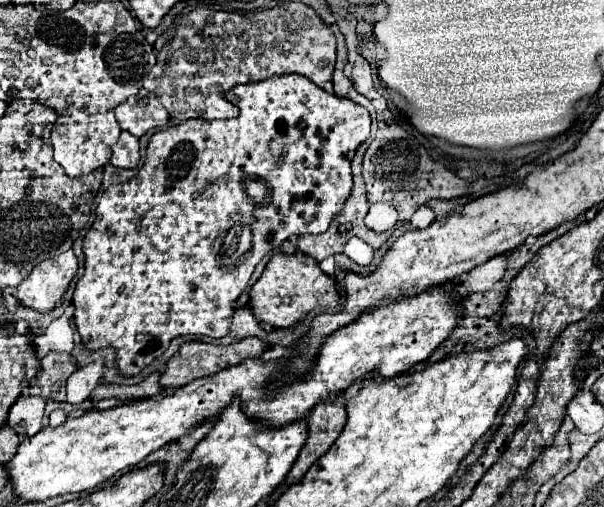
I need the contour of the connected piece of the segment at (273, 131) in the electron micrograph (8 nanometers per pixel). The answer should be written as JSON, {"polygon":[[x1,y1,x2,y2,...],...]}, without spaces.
{"polygon":[[272,76,268,80,256,82,256,84,240,84,232,88,232,92,226,92,226,98,240,108,240,114,236,118,228,120,204,120,204,118,192,118,186,122,180,122,176,126,158,130,152,134,148,148,146,148,146,160,138,174,130,178,128,182,120,186,110,186,96,208,96,220,88,234,84,236,84,276,76,282,74,290,74,322,78,326,78,332,82,336,82,342,88,350,98,350,104,346,112,346,118,352,118,370,124,376,138,374,146,364,150,364,154,358,166,352,168,344,176,336,212,336,222,338,228,334,230,316,234,312,234,302,246,288,256,264,262,260,266,252,272,248,278,248,286,238,292,234,320,234,326,232,332,218,340,212,344,206,350,190,352,190,352,174,350,174,350,162,354,158,356,148,370,136,370,114,364,106,340,98,336,94,326,92,324,88,312,84,306,76]]}

